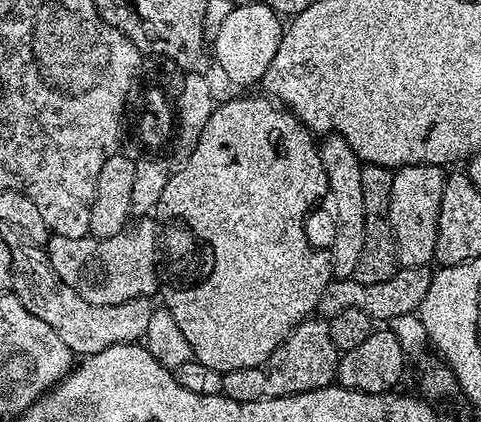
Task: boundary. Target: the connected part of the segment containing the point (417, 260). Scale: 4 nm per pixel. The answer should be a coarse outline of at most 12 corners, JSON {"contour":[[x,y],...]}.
{"contour":[[446,172],[392,173],[388,221],[400,268],[436,259]]}

